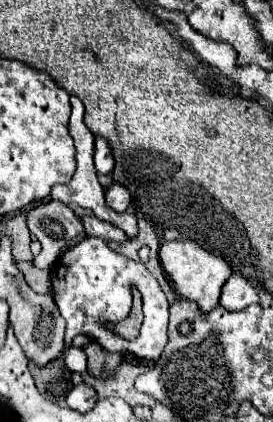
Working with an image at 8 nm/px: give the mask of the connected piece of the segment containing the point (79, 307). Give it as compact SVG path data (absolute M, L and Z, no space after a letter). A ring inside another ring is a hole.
M86 237L82 243L60 257L56 275L52 273L52 293L66 321L66 345L70 345L70 339L84 333L96 339L106 351L132 353L136 357L154 361L160 357L160 351L168 343L168 301L158 281L140 261L132 261L112 251L102 239ZM132 287L136 287L144 299L144 323L140 335L134 341L128 341L114 333L110 325L116 325L118 321L128 317L132 309Z

